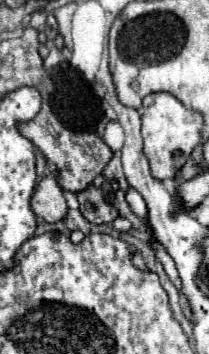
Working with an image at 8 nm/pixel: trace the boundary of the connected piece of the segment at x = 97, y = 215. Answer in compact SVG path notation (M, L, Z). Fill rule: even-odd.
M90 183L84 191L78 191L76 199L80 203L80 213L94 225L112 223L118 217L118 211L104 201L100 189L94 183Z

